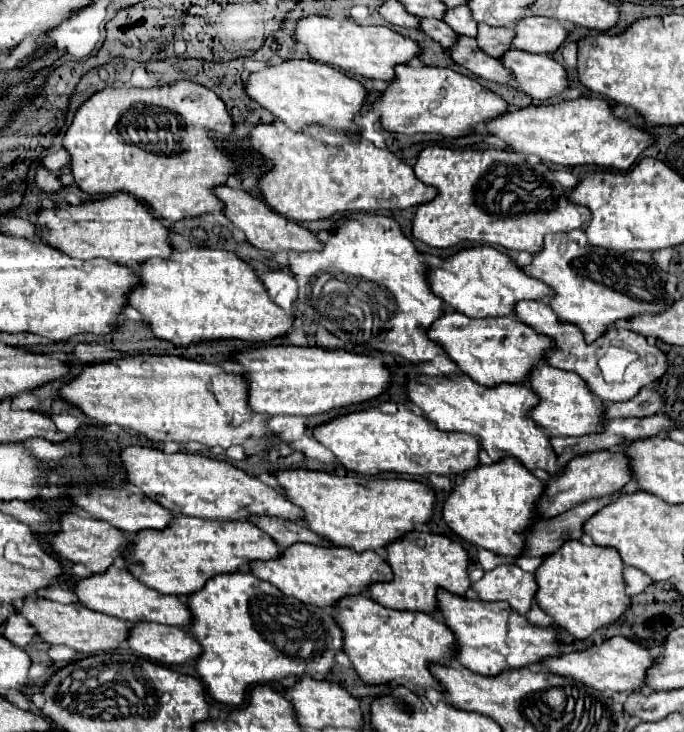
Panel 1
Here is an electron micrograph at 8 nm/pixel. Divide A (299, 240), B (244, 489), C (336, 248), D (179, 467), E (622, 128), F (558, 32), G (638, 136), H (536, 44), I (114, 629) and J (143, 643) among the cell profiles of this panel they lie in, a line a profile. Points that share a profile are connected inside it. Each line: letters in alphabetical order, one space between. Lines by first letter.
A
B D
C
E G
F H
I
J

